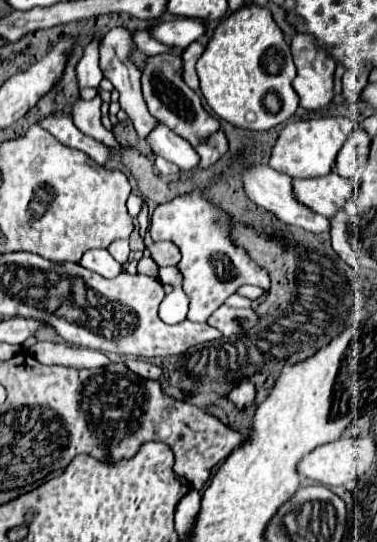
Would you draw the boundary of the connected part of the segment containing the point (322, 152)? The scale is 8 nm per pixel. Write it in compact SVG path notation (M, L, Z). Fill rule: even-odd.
M327 116L327 118L313 118L313 120L299 120L287 124L273 146L269 166L297 178L313 178L313 176L327 176L331 174L333 160L341 150L343 140L353 130L353 120L343 116Z

